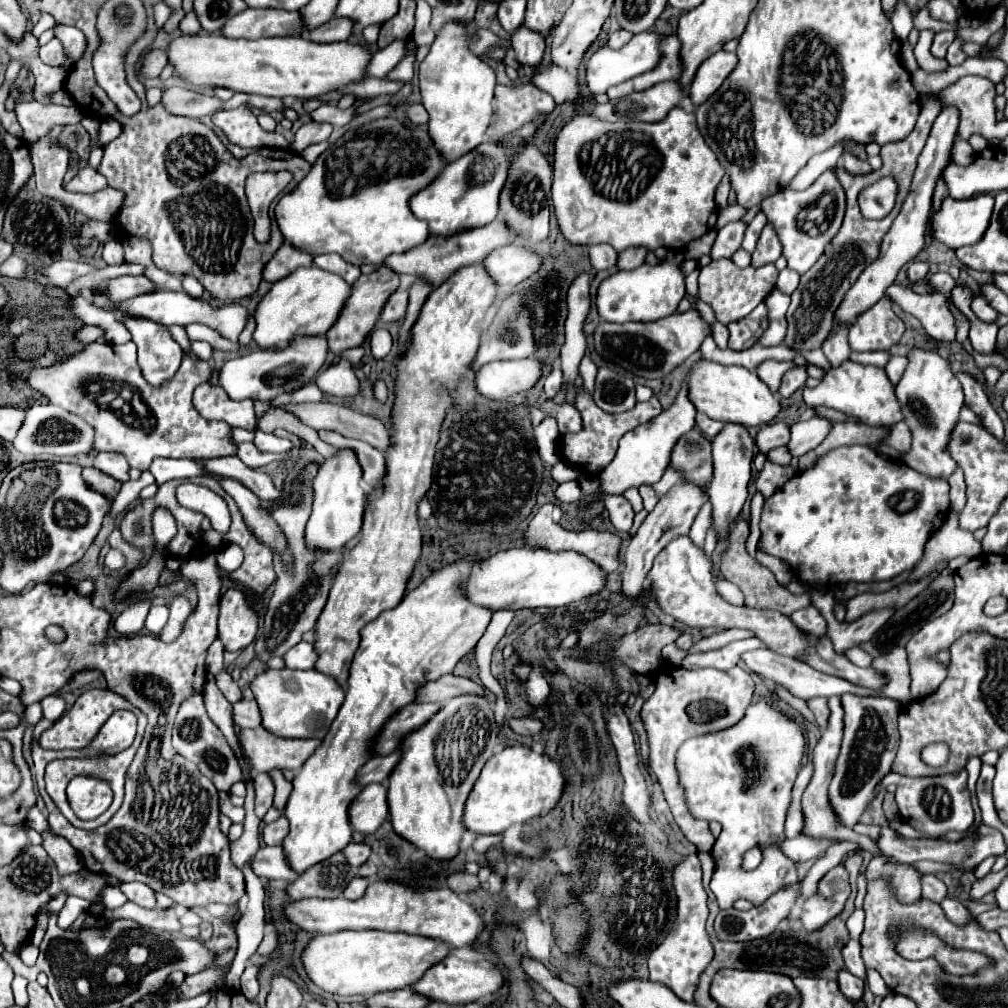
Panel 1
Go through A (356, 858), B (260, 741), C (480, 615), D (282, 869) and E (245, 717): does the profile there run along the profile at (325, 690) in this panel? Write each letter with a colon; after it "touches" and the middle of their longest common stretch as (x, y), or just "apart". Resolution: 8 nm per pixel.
A: apart
B: touches (288, 737)
C: touches (336, 714)
D: apart
E: touches (257, 709)

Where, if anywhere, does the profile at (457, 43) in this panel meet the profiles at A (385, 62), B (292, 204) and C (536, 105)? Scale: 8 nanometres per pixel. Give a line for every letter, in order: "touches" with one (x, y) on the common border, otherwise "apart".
A: apart
B: touches (433, 146)
C: touches (494, 112)

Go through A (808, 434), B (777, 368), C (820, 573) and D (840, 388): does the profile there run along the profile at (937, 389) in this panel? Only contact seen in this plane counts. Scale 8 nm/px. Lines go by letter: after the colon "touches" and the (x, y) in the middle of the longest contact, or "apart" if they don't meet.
A: apart
B: apart
C: touches (919, 472)
D: touches (898, 403)

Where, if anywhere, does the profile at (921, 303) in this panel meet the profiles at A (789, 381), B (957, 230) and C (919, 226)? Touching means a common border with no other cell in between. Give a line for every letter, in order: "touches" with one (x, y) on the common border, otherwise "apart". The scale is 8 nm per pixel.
A: apart
B: apart
C: touches (886, 287)

